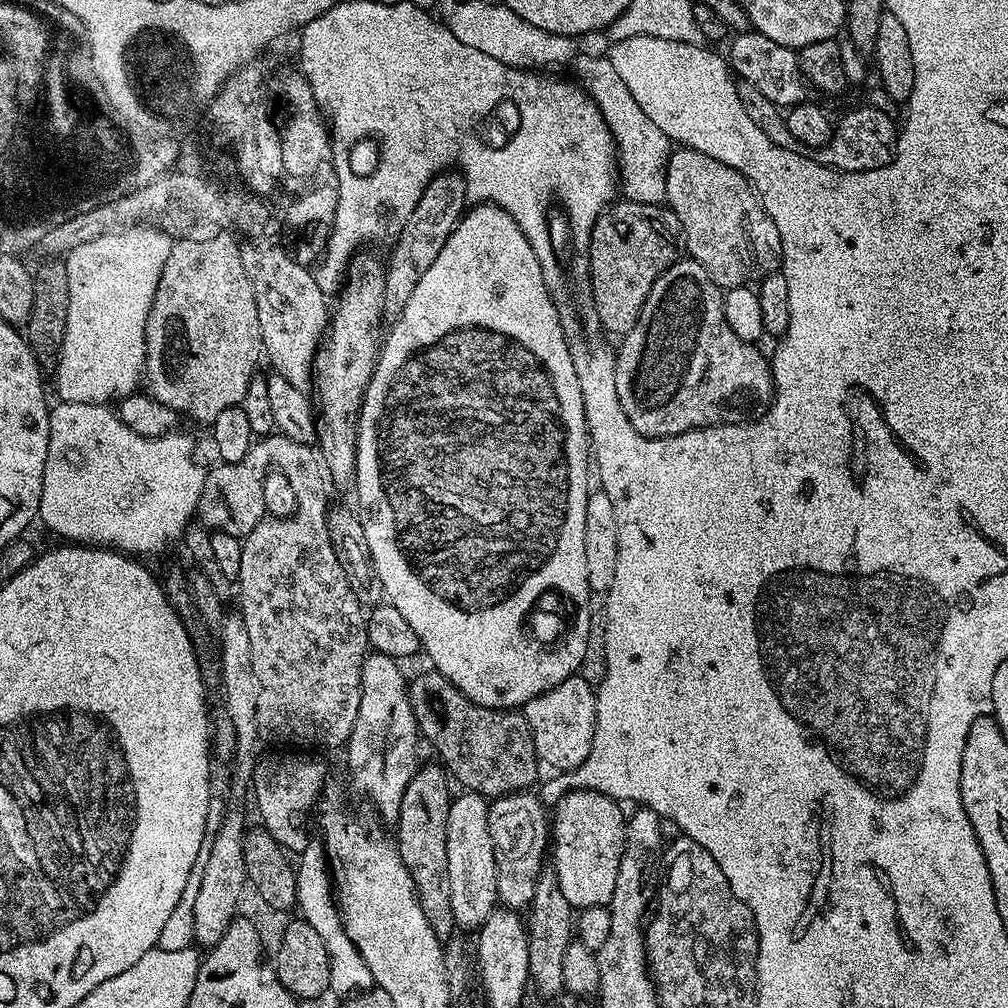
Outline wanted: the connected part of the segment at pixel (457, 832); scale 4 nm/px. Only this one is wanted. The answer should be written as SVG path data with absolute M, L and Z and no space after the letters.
M465 791L451 801L446 822L446 858L450 866L450 906L452 917L462 929L479 929L498 906L494 845L487 826L489 801L477 792Z

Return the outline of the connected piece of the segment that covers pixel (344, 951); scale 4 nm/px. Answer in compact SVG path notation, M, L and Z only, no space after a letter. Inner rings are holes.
M309 841L308 846L299 853L296 862L295 878L297 909L301 917L321 935L330 954L330 990L341 996L353 995L358 991L364 991L373 987L374 981L369 967L363 961L356 947L350 942L349 935L344 931L344 923L339 915L339 905L335 895L334 881L331 875L331 867L328 862L327 852L321 841Z

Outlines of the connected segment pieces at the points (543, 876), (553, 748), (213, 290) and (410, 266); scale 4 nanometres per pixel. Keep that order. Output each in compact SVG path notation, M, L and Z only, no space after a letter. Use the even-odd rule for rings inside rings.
M544 870L540 873L533 900L526 907L526 927L530 950L528 978L531 987L534 992L536 988L540 996L556 996L563 993L565 989L562 980L562 956L568 944L574 940L574 909L562 895L560 879L556 877L555 871Z
M573 674L566 677L561 684L556 684L550 690L543 692L541 696L536 696L533 700L529 700L527 704L523 705L522 711L526 722L530 726L530 734L532 735L532 741L534 742L534 750L536 756L539 758L541 765L547 766L548 764L552 768L560 768L556 770L575 770L582 766L582 762L586 762L586 754L590 754L590 742L594 738L594 726L596 725L596 694L593 685L588 685L589 682L583 675Z
M220 233L206 242L175 241L166 266L162 266L162 278L144 331L146 354L142 380L147 394L177 414L193 416L204 426L210 426L222 410L230 410L235 404L243 405L246 386L250 386L250 378L257 375L256 363L262 360L258 307L254 289L242 266L241 245L236 244L236 240L235 235Z
M444 170L436 175L426 186L422 198L418 198L418 206L414 206L414 214L402 226L400 235L391 245L392 253L386 256L384 270L384 315L395 318L402 314L406 302L410 302L410 294L414 294L414 286L418 286L422 274L430 270L434 258L442 254L442 246L450 238L450 234L460 222L466 211L468 191L464 185L464 177L456 170Z

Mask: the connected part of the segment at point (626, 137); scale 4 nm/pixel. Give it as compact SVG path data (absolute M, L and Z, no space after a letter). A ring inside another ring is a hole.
M577 55L572 62L577 76L582 80L581 85L584 90L592 97L592 100L599 106L600 113L603 115L607 126L611 131L612 139L616 143L617 165L620 171L620 190L623 197L628 200L636 201L644 205L663 205L667 201L665 194L665 166L672 153L672 140L668 137L660 126L655 126L651 121L648 112L642 110L640 104L635 101L634 96L627 89L626 82L618 75L618 70L614 69L611 57L605 56L584 56Z

